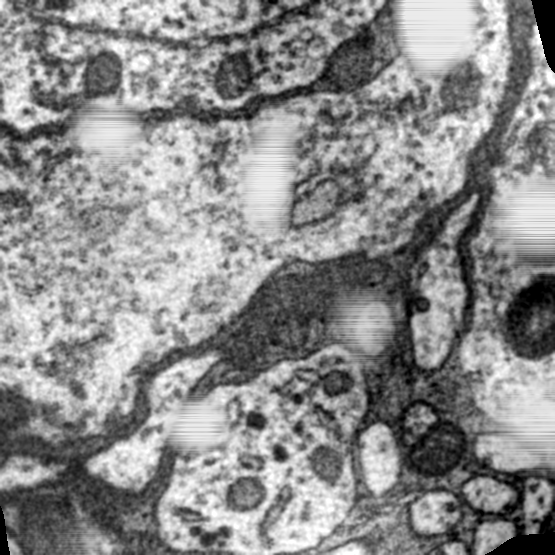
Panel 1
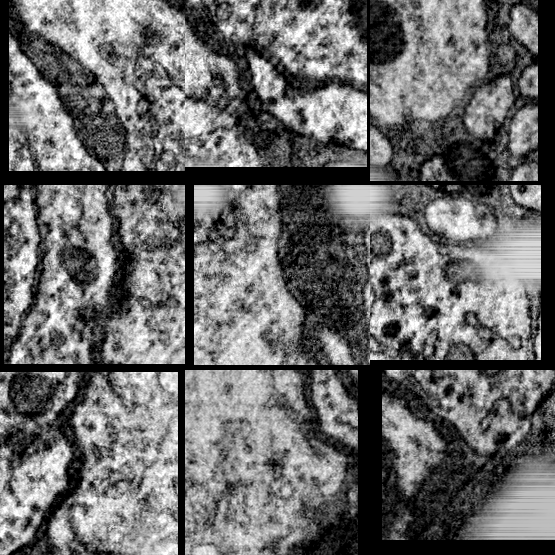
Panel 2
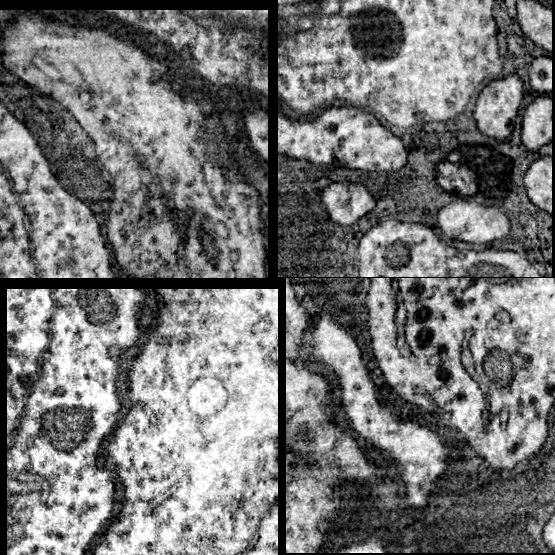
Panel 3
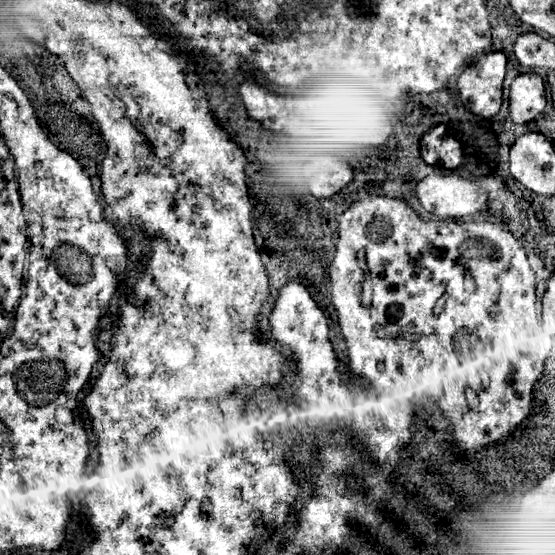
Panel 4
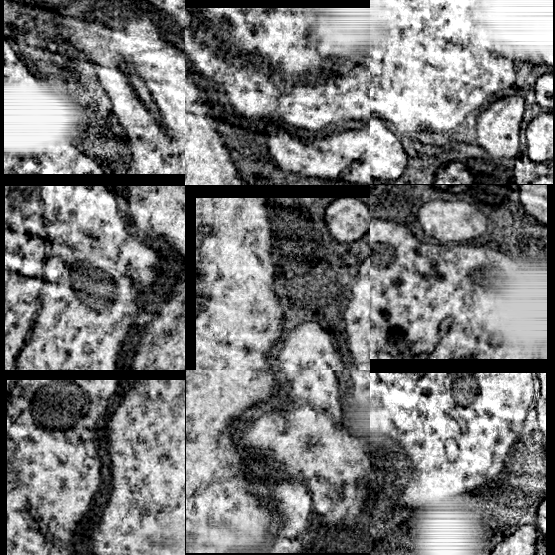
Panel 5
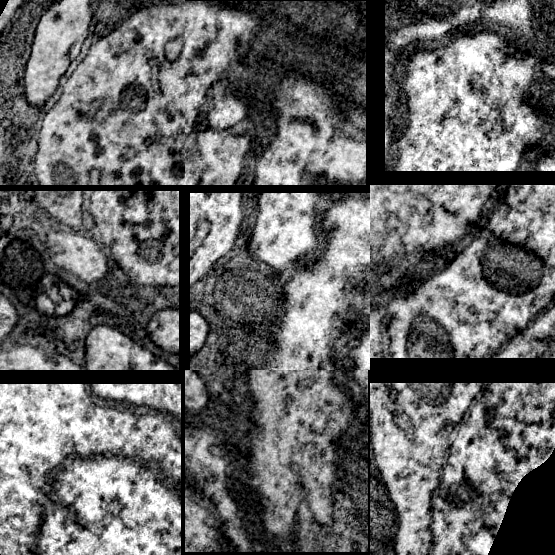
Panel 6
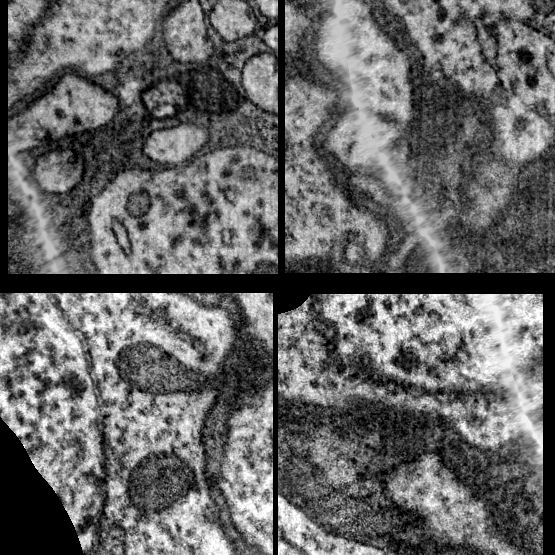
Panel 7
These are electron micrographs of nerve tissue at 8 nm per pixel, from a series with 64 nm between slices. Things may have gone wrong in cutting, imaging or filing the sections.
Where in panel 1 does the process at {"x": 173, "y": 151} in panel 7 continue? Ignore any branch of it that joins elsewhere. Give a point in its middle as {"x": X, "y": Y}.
{"x": 378, "y": 459}

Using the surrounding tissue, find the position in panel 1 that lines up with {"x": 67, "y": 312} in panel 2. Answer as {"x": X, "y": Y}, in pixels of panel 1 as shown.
{"x": 181, "y": 83}

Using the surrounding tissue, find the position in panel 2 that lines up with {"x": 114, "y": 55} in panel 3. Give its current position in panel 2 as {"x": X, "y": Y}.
{"x": 141, "y": 14}

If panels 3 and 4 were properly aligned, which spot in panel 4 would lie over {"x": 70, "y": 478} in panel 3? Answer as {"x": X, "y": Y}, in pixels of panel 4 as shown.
{"x": 39, "y": 432}

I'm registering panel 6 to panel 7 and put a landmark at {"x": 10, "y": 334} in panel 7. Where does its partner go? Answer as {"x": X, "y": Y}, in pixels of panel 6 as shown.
{"x": 490, "y": 498}

